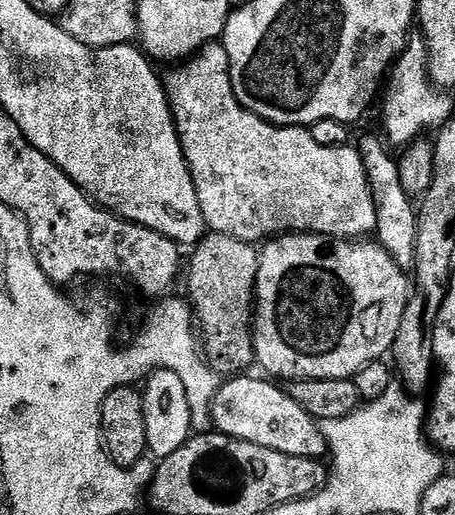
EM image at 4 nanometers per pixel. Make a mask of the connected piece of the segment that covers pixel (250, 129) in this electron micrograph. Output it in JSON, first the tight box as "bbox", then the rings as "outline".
{"bbox":[163,41,375,244],"outline":[[[220,41],[208,42],[201,47],[200,51],[188,60],[174,65],[169,75],[164,75],[163,87],[165,89],[165,100],[169,104],[169,112],[173,115],[173,124],[177,130],[177,139],[181,142],[181,154],[185,157],[185,165],[189,167],[189,175],[193,181],[195,192],[199,196],[199,208],[205,217],[205,225],[212,233],[226,234],[232,238],[238,238],[244,242],[254,244],[264,243],[274,236],[282,234],[319,234],[328,236],[334,240],[357,240],[362,236],[374,233],[375,209],[368,191],[365,170],[360,153],[349,151],[345,146],[323,146],[315,144],[311,140],[308,129],[304,126],[273,126],[265,122],[259,116],[255,116],[249,110],[245,110],[237,102],[233,89],[229,86],[229,61],[225,47]]]}

